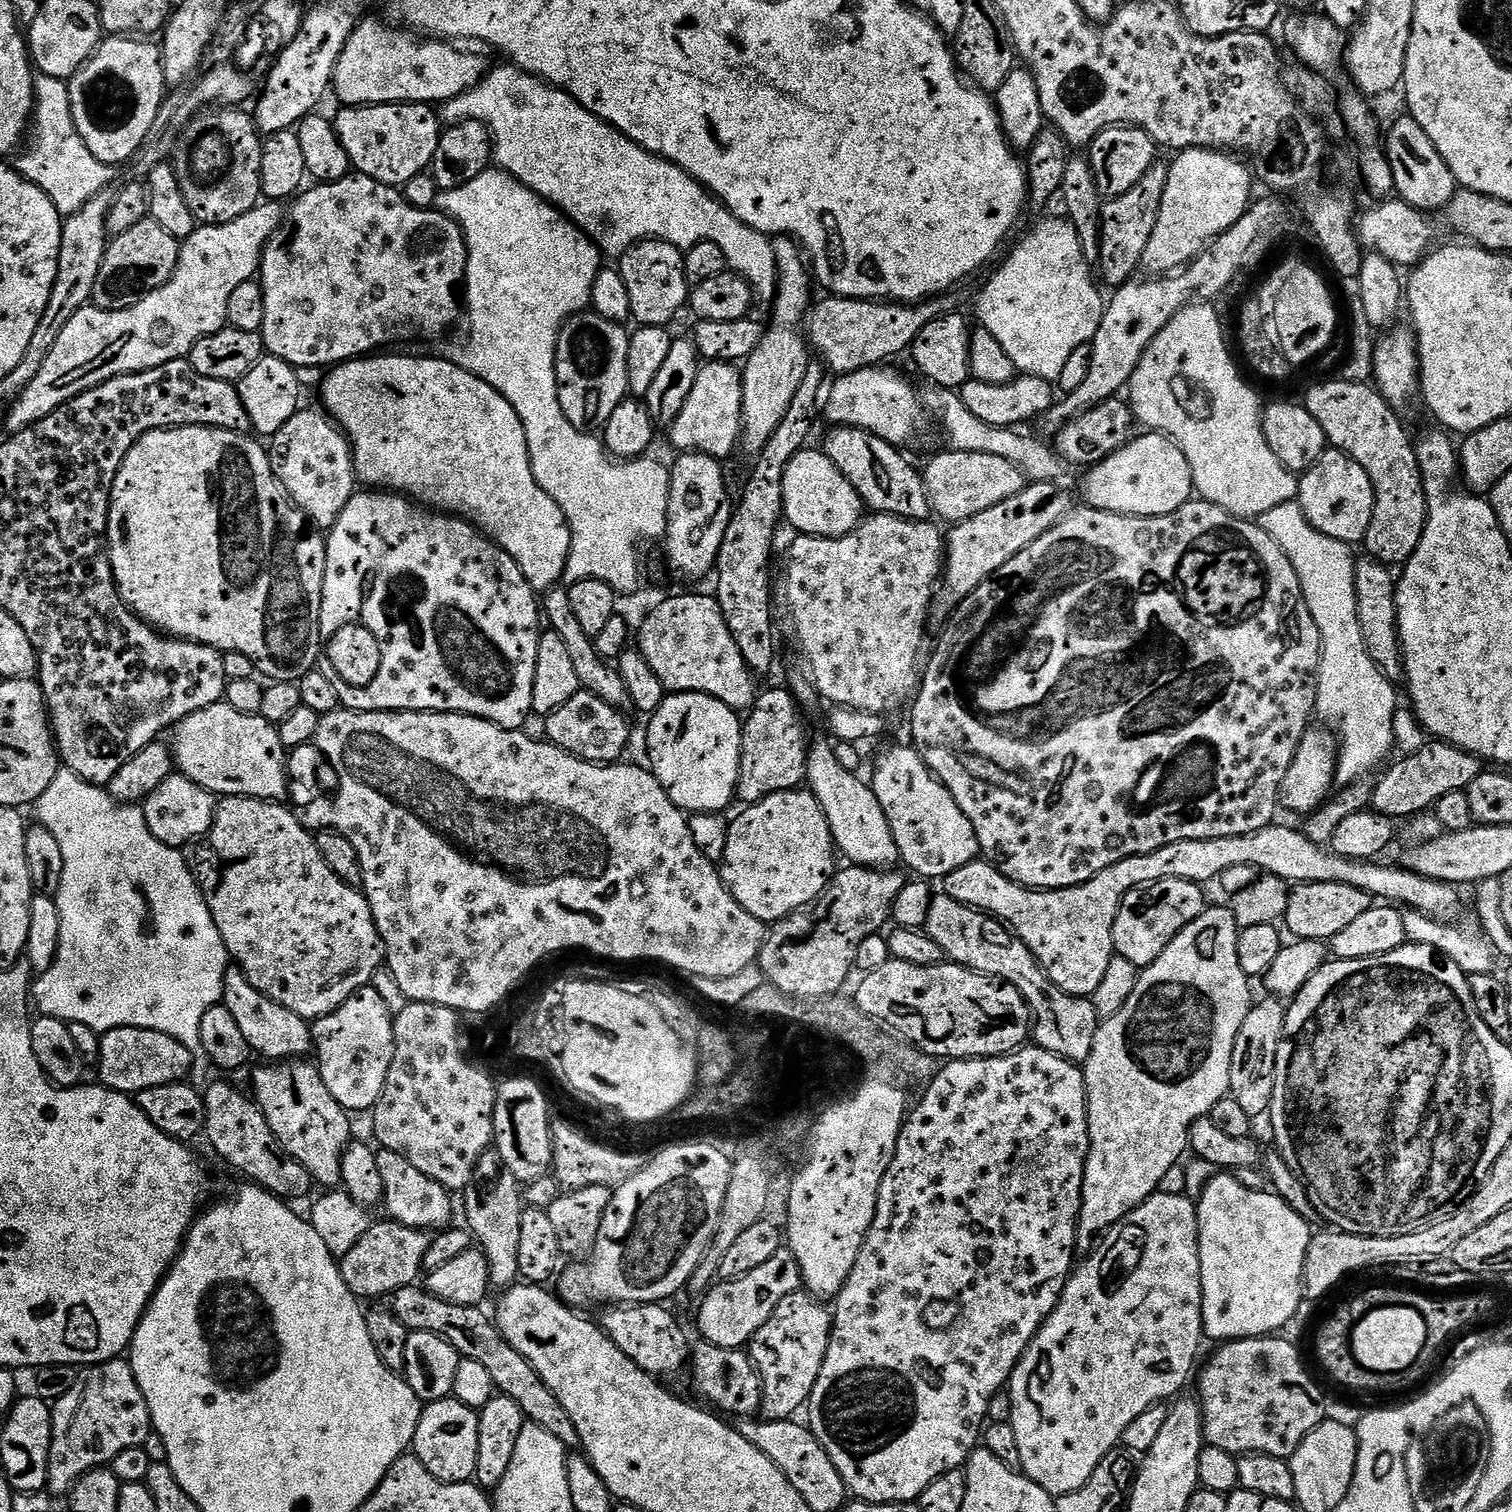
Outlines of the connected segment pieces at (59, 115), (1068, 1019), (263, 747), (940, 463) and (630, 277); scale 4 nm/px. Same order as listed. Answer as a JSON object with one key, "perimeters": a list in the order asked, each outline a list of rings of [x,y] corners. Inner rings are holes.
{"perimeters":[[[[36,76],[36,111],[30,125],[30,143],[19,153],[19,156],[20,161],[15,161],[14,164],[16,171],[25,176],[31,184],[38,186],[38,190],[42,190],[46,198],[54,202],[54,206],[64,218],[82,210],[82,206],[86,206],[86,202],[90,202],[99,192],[109,191],[113,187],[112,179],[115,178],[117,172],[113,165],[98,162],[98,158],[90,154],[90,146],[82,142],[82,134],[78,134],[78,126],[74,126],[74,114],[70,110],[68,81],[49,76]]],[[[936,894],[933,895],[923,931],[935,947],[937,944],[948,955],[945,957],[951,963],[961,964],[962,967],[970,968],[973,972],[980,972],[983,976],[994,976],[996,979],[1014,986],[1018,990],[1018,994],[1022,994],[1022,998],[1028,1004],[1030,1036],[1035,1047],[1045,1048],[1073,1062],[1087,1060],[1090,1050],[1094,1046],[1094,1034],[1100,1029],[1102,1019],[1094,1010],[1091,999],[1087,996],[1071,996],[1058,986],[1054,986],[1054,982],[1050,982],[1047,972],[1034,958],[1032,951],[996,917],[980,912],[976,908],[968,908],[946,894]]],[[[226,702],[211,704],[180,721],[171,736],[175,767],[217,797],[249,796],[255,800],[280,802],[289,795],[286,749],[280,741],[277,725],[266,722],[260,715],[238,714],[238,710]]],[[[940,452],[928,465],[923,465],[922,475],[928,501],[933,513],[948,520],[949,525],[960,524],[990,506],[998,506],[1006,498],[1014,498],[1026,483],[1026,478],[1016,466],[1006,458],[994,454],[970,454],[969,452]]],[[[639,240],[634,246],[630,246],[630,250],[626,250],[623,256],[619,257],[618,260],[618,271],[620,277],[622,278],[622,282],[626,282],[626,291],[630,294],[630,310],[632,311],[631,319],[633,321],[637,320],[635,323],[640,326],[658,326],[659,328],[663,328],[665,326],[671,325],[671,320],[675,318],[676,315],[679,314],[680,311],[685,311],[686,305],[690,300],[690,285],[688,279],[686,278],[686,274],[684,273],[684,252],[674,247],[670,242],[666,242],[665,240]]]]}

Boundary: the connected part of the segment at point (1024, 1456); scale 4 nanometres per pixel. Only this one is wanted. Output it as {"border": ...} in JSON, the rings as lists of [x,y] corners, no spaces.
{"border":[[[1157,1191],[1142,1206],[1138,1206],[1126,1218],[1107,1229],[1108,1233],[1100,1240],[1100,1245],[1085,1258],[1084,1264],[1077,1263],[1066,1286],[1060,1295],[1058,1306],[1053,1310],[1046,1322],[1038,1330],[1038,1334],[1028,1343],[1027,1350],[1022,1354],[1018,1366],[1012,1371],[1010,1395],[1012,1397],[1011,1425],[1018,1438],[1018,1454],[1020,1468],[1024,1475],[1031,1478],[1042,1490],[1052,1497],[1065,1496],[1082,1486],[1098,1470],[1098,1462],[1106,1458],[1120,1444],[1122,1434],[1142,1410],[1150,1410],[1150,1406],[1162,1404],[1179,1397],[1185,1391],[1184,1383],[1193,1379],[1197,1367],[1196,1355],[1200,1352],[1200,1340],[1205,1339],[1202,1320],[1202,1282],[1199,1266],[1199,1224],[1196,1217],[1197,1205],[1188,1196],[1162,1194]]]}

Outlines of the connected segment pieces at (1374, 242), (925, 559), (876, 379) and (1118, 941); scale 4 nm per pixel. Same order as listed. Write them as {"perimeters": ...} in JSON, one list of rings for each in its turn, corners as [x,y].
{"perimeters":[[[[1384,198],[1373,208],[1359,213],[1356,235],[1368,252],[1382,254],[1390,263],[1401,270],[1411,270],[1433,251],[1436,240],[1436,224],[1433,217],[1423,208],[1415,208],[1412,204],[1399,198]]],[[[873,513],[862,520],[855,531],[840,537],[797,535],[786,549],[788,557],[784,560],[784,573],[779,573],[778,583],[774,588],[774,600],[784,611],[782,624],[792,631],[794,639],[800,643],[800,656],[808,667],[807,675],[810,683],[821,697],[829,700],[829,705],[842,708],[852,708],[856,712],[869,714],[885,714],[891,708],[907,701],[917,691],[922,679],[922,656],[920,647],[924,644],[924,623],[928,620],[928,603],[932,600],[935,584],[939,583],[943,573],[943,563],[946,559],[946,540],[943,534],[932,525],[931,521],[902,519],[901,516]]],[[[877,366],[858,370],[849,376],[836,376],[826,392],[822,412],[828,415],[829,425],[861,428],[888,444],[905,446],[920,440],[928,428],[928,416],[916,388],[892,366]]],[[[1166,878],[1142,888],[1130,890],[1122,898],[1118,914],[1114,918],[1114,952],[1115,955],[1126,958],[1126,962],[1134,962],[1138,970],[1143,970],[1152,964],[1172,939],[1194,918],[1204,913],[1205,889],[1201,885],[1183,880],[1182,878]]]]}

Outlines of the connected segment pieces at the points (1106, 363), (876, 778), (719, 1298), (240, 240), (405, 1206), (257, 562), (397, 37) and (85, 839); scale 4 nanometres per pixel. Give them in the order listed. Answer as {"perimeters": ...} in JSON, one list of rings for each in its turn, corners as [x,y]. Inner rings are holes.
{"perimeters":[[[[1258,200],[1249,207],[1240,221],[1230,226],[1230,230],[1216,237],[1207,248],[1203,248],[1196,255],[1194,260],[1184,265],[1175,274],[1165,274],[1159,278],[1144,278],[1141,284],[1138,282],[1139,279],[1133,278],[1111,293],[1112,301],[1111,298],[1107,301],[1104,316],[1091,341],[1090,374],[1086,374],[1086,379],[1083,380],[1082,386],[1078,386],[1078,390],[1060,398],[1064,400],[1057,399],[1052,407],[1043,413],[1044,424],[1049,430],[1059,428],[1065,420],[1072,419],[1079,412],[1085,412],[1102,402],[1119,397],[1132,381],[1132,375],[1142,354],[1148,349],[1150,342],[1154,342],[1156,335],[1168,325],[1170,318],[1174,318],[1183,308],[1188,308],[1192,304],[1216,302],[1243,268],[1256,268],[1267,258],[1268,251],[1287,234],[1288,227],[1292,224],[1292,216],[1288,213],[1287,206],[1280,200]]],[[[905,746],[905,748],[886,749],[876,760],[870,787],[886,814],[888,829],[894,834],[899,859],[902,864],[904,860],[903,867],[909,873],[912,871],[917,877],[936,882],[981,855],[980,843],[974,834],[974,826],[970,826],[970,818],[966,818],[966,814],[958,810],[950,790],[946,790],[946,786],[942,786],[942,782],[936,779],[935,774],[922,762],[915,748]]],[[[781,1246],[778,1254],[774,1254],[770,1262],[758,1266],[758,1270],[750,1270],[750,1274],[740,1276],[737,1280],[713,1283],[699,1301],[700,1313],[696,1316],[696,1324],[707,1343],[723,1348],[743,1349],[753,1334],[764,1325],[766,1318],[774,1314],[774,1306],[778,1306],[786,1294],[794,1294],[801,1288],[798,1262],[787,1247]]],[[[261,202],[242,214],[242,218],[234,218],[234,222],[197,227],[196,232],[181,243],[178,266],[172,277],[158,290],[146,294],[146,298],[126,310],[107,312],[91,306],[78,310],[78,314],[74,314],[74,318],[66,322],[58,342],[54,342],[54,350],[50,350],[50,355],[47,356],[42,370],[38,370],[34,382],[30,382],[30,386],[26,386],[24,393],[17,396],[9,407],[13,408],[8,412],[7,431],[20,432],[23,428],[37,424],[42,418],[54,414],[54,410],[58,410],[66,402],[78,398],[86,390],[94,390],[102,382],[135,372],[145,372],[166,362],[185,359],[202,337],[225,327],[226,302],[230,299],[230,293],[237,286],[242,286],[242,282],[253,279],[259,273],[264,247],[280,229],[285,215],[285,209],[279,203]]],[[[389,1148],[377,1151],[376,1161],[378,1162],[378,1174],[384,1183],[382,1208],[388,1211],[385,1213],[397,1224],[407,1228],[440,1230],[453,1223],[452,1200],[454,1196],[447,1188],[434,1182],[434,1178],[426,1178],[422,1170],[416,1169],[413,1164],[406,1162],[406,1158],[402,1158],[402,1154],[394,1154],[394,1150]]],[[[199,426],[156,428],[152,432],[147,432],[130,450],[130,454],[126,454],[114,478],[108,507],[106,555],[112,564],[116,589],[119,590],[120,598],[127,608],[140,617],[144,623],[151,624],[161,634],[167,634],[177,640],[193,640],[195,644],[205,644],[221,654],[225,652],[246,654],[246,658],[254,662],[257,673],[261,677],[269,676],[267,678],[269,681],[278,684],[295,684],[306,673],[313,671],[321,659],[320,611],[322,610],[327,549],[325,537],[289,500],[287,492],[277,482],[268,461],[267,447],[259,439],[243,432]]],[[[365,18],[361,20],[360,25],[350,34],[350,38],[342,50],[342,58],[338,58],[338,66],[334,70],[334,78],[332,79],[334,96],[337,96],[337,98],[341,100],[339,102],[341,105],[350,108],[362,108],[369,104],[431,104],[436,106],[441,102],[447,102],[454,98],[458,98],[458,94],[467,92],[469,88],[473,88],[473,86],[483,78],[486,71],[486,65],[484,65],[482,57],[475,56],[472,52],[459,52],[459,50],[456,49],[459,47],[457,47],[455,43],[445,42],[435,38],[421,38],[419,35],[413,34],[403,27],[396,26],[396,29],[392,29],[391,26],[393,27],[393,25],[391,23],[388,24],[383,24],[380,20]]],[[[67,770],[57,772],[54,782],[50,782],[50,786],[46,786],[44,793],[36,799],[34,811],[38,823],[46,830],[50,830],[50,834],[54,834],[58,846],[62,849],[62,858],[66,861],[66,870],[62,870],[62,886],[54,897],[58,914],[61,916],[60,941],[53,965],[35,977],[30,989],[35,1007],[37,1004],[41,1008],[39,1011],[45,1016],[53,1016],[68,1024],[90,1026],[90,1030],[101,1034],[126,1026],[158,1030],[182,1042],[182,1046],[186,1046],[192,1053],[199,1053],[202,1014],[206,1014],[206,1010],[222,1001],[222,982],[226,970],[230,967],[230,957],[222,942],[222,934],[218,934],[218,926],[214,926],[214,918],[206,906],[206,898],[194,878],[185,853],[181,849],[158,842],[158,838],[150,834],[150,826],[146,826],[143,807],[118,804],[103,787],[87,784],[81,776]]]]}

